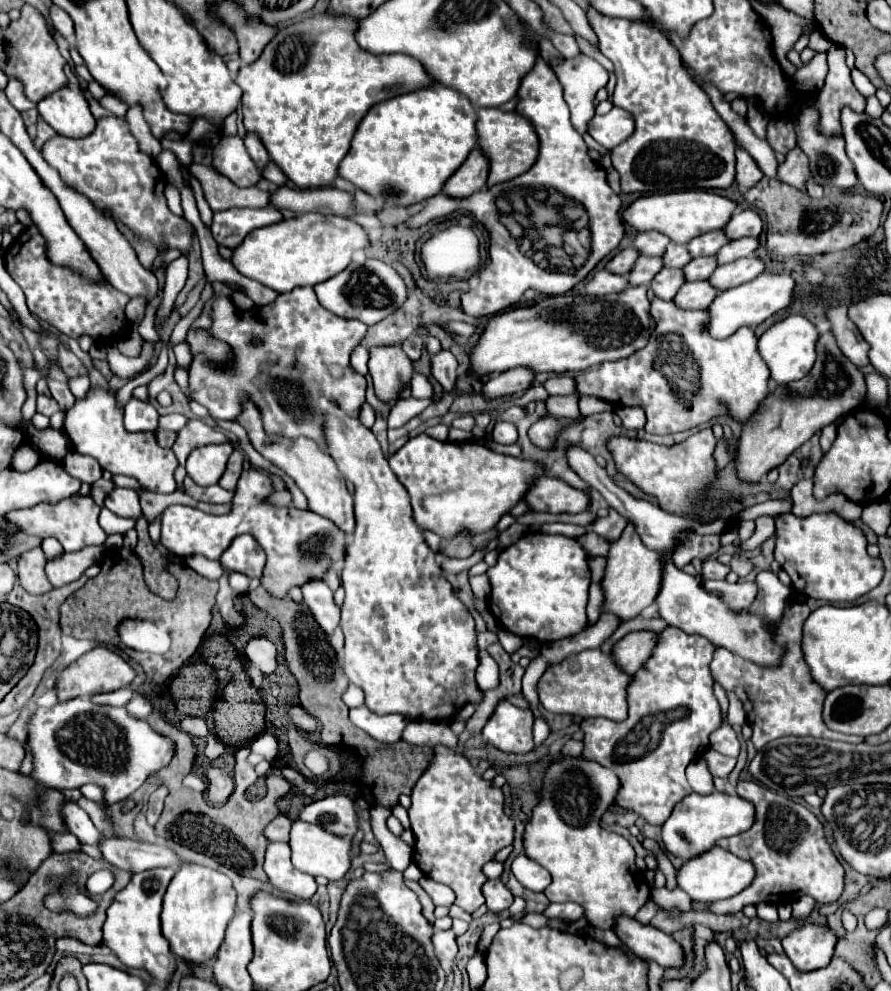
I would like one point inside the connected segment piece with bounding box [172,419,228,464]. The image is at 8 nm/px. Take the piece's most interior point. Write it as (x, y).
(195, 434)

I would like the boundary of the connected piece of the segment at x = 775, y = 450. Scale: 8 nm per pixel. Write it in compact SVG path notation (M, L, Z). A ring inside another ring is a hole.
M826 330L818 336L816 342L816 362L808 374L810 380L796 380L786 384L784 388L778 386L770 396L760 404L760 410L742 426L742 438L736 448L736 460L738 460L738 476L748 482L758 482L768 470L780 466L798 446L802 446L814 432L822 430L826 424L836 422L842 414L856 410L864 402L864 374L854 366L838 348L838 342L834 340L834 332Z

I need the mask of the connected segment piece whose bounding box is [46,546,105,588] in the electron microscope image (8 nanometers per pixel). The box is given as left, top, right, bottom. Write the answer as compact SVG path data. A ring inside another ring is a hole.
M89 546L74 553L64 552L64 556L46 564L46 576L52 586L66 586L78 580L90 566L99 564L104 552L105 548L102 546Z

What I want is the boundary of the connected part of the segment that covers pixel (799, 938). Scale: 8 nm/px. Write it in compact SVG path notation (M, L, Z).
M806 922L796 930L792 930L782 940L782 946L788 958L792 960L792 964L798 970L808 972L808 970L824 968L832 960L836 942L838 942L838 934L834 928Z

